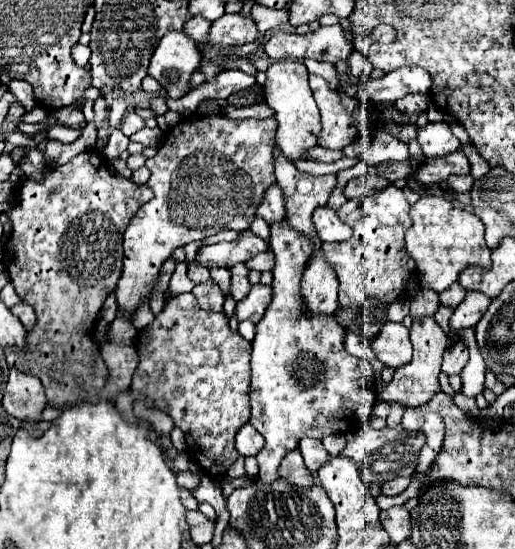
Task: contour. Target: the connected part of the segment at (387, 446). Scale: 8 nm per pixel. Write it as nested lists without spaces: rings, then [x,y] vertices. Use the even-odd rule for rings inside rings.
[[[365,425],[361,427],[353,439],[349,439],[347,447],[343,449],[341,455],[345,457],[351,457],[357,461],[357,465],[363,469],[363,473],[371,473],[371,465],[377,461],[377,459],[385,459],[385,461],[397,461],[397,475],[405,475],[405,477],[411,477],[415,473],[415,467],[419,463],[419,451],[421,447],[425,447],[425,437],[419,433],[409,433],[405,429],[401,429],[399,425],[397,427],[383,427],[383,429],[373,429],[371,425]],[[411,453],[411,455],[407,455]]]

